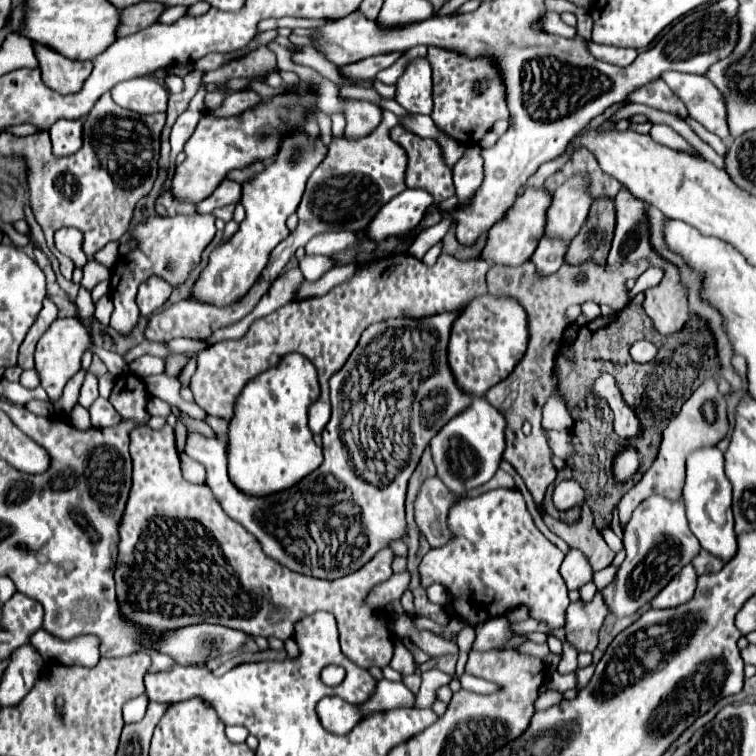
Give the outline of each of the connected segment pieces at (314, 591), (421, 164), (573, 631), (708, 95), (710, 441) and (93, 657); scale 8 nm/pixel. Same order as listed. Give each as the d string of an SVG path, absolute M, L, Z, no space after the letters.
M165 424L161 430L139 426L131 430L129 437L129 451L133 458L133 484L125 514L117 528L119 554L115 566L117 602L121 606L121 618L125 618L125 622L133 624L145 636L153 634L153 638L163 636L169 630L179 630L181 626L207 622L241 630L249 636L277 636L285 640L293 634L293 624L299 618L317 610L327 610L337 620L341 650L349 660L353 660L361 668L389 666L393 656L393 634L381 624L375 610L363 604L367 592L393 574L393 552L388 547L379 550L373 560L369 560L357 572L337 580L319 580L295 574L263 554L257 538L223 512L207 484L191 484L183 478L179 454L175 448L175 434L169 424Z
M399 128L391 130L391 138L405 148L409 156L407 186L429 192L435 203L455 194L452 169L445 166L439 144L431 138L419 138L417 134L399 134Z
M601 594L593 602L585 604L583 600L573 602L567 608L566 640L579 652L593 652L597 646L597 632L607 616L607 606L603 604Z
M669 72L661 78L683 100L691 118L701 122L709 132L717 134L719 138L729 138L723 96L705 76Z
M713 378L705 380L693 394L691 398L683 404L681 412L669 422L669 426L663 432L663 442L659 448L659 454L655 458L655 462L651 464L651 468L643 474L643 478L621 498L617 510L619 510L619 522L621 528L629 522L633 510L637 508L637 504L641 504L645 498L659 494L663 498L669 500L679 500L681 496L681 488L683 488L683 480L685 480L685 458L699 450L699 448L709 448L709 446L717 446L719 440L725 438L729 430L729 422L727 422L727 408L725 408L725 398L723 394L717 390L717 382Z
M37 630L29 640L47 662L61 662L63 665L95 666L101 658L97 638L81 636L70 641L53 638L45 630Z

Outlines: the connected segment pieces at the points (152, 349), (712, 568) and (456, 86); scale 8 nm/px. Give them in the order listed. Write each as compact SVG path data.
M145 340L143 343L137 345L136 347L128 351L123 356L123 359L127 363L130 363L133 360L136 360L137 358L140 358L141 356L147 354L154 355L154 356L158 356L158 354L163 354L162 358L165 358L169 354L172 354L172 352L169 351L163 344L151 343Z
M701 550L692 561L692 565L698 576L707 574L707 572L719 572L723 566L723 560L719 560L717 556L709 554L707 550Z
M429 46L427 60L433 68L433 122L451 138L465 146L477 144L483 134L493 126L495 120L507 118L509 110L505 104L505 92L497 68L487 60L469 60L457 52Z

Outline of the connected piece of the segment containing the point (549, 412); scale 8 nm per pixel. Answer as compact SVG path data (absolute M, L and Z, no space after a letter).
M545 404L543 408L543 428L553 428L561 432L569 432L573 426L573 418L569 416L563 404Z

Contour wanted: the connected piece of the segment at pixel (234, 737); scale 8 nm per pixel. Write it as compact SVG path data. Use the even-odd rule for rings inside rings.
M229 726L229 728L225 730L225 734L227 734L227 738L229 738L231 742L235 742L235 744L245 742L245 738L249 736L249 732L247 732L243 726Z

